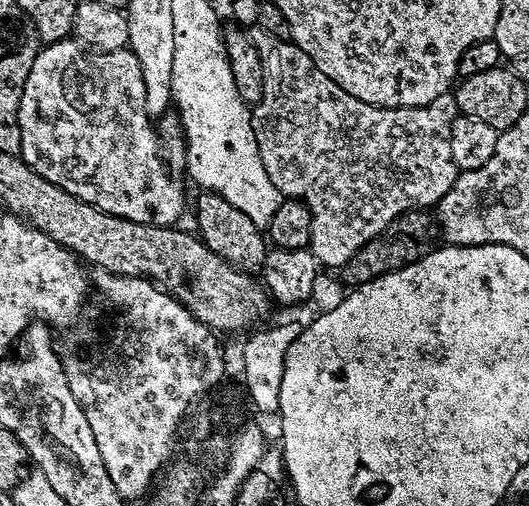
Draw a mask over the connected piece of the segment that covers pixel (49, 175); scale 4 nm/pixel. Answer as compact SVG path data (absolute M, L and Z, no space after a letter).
M74 40L43 45L39 49L36 60L32 60L32 72L28 72L28 80L24 80L18 119L20 120L20 144L22 145L20 157L33 170L40 172L40 176L44 176L44 180L52 180L52 184L64 188L64 192L72 192L72 196L76 196L104 212L120 216L124 220L147 222L153 226L174 226L177 223L177 218L182 214L182 190L170 179L170 174L166 171L165 164L162 163L162 150L158 147L158 134L154 131L153 126L155 123L145 112L144 79L140 72L140 61L129 48L107 54L96 54L87 52Z

